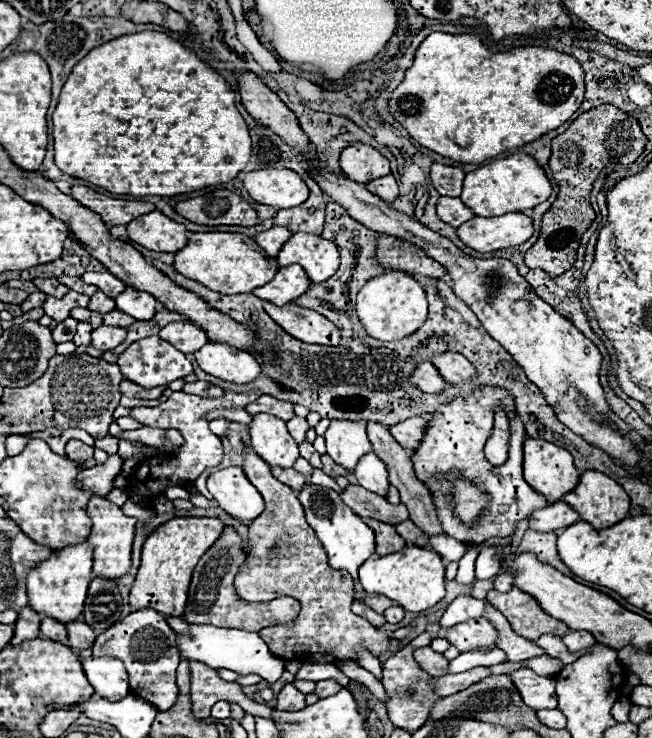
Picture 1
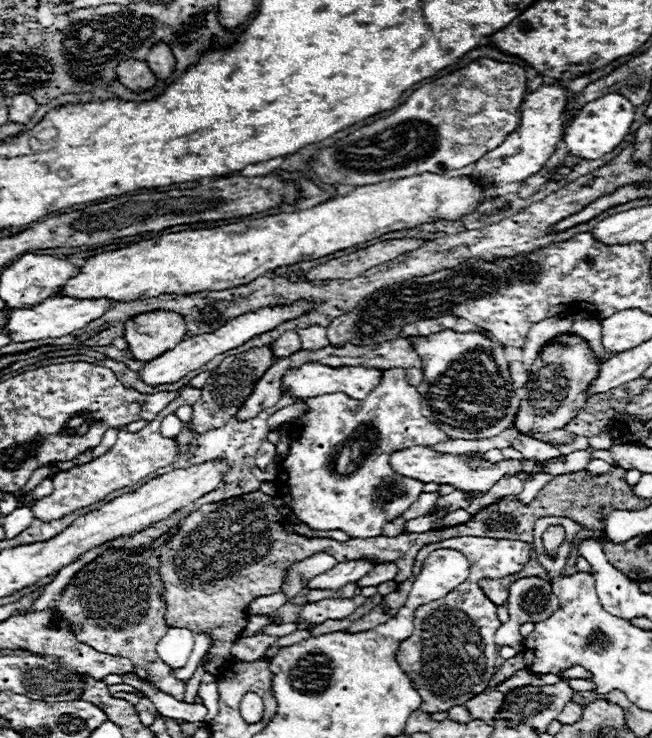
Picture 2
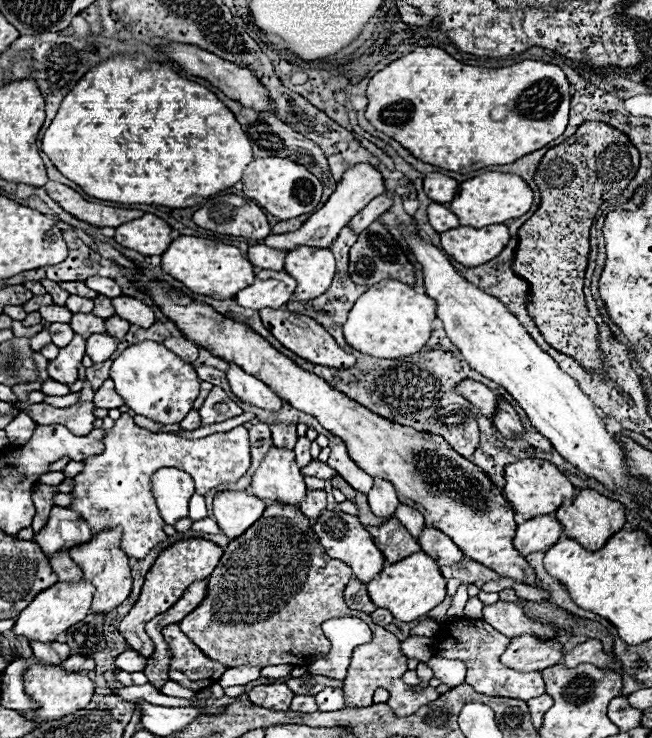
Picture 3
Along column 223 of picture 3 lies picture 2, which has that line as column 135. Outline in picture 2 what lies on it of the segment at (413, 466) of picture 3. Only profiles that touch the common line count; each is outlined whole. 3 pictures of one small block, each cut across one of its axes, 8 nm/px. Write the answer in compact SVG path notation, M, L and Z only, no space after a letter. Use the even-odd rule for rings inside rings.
M144 312L126 320L124 338L134 360L154 360L162 352L182 342L186 334L186 322L176 312Z

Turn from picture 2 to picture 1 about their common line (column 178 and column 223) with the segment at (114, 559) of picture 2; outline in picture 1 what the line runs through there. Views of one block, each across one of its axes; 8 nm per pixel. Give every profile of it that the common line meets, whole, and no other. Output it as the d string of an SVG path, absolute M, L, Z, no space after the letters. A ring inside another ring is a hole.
M192 660L190 672L192 672L190 700L192 700L194 718L208 718L210 708L220 700L236 702L246 713L253 716L272 718L272 708L244 698L244 694L240 692L240 686L236 682L222 680L214 668L208 668L208 666Z

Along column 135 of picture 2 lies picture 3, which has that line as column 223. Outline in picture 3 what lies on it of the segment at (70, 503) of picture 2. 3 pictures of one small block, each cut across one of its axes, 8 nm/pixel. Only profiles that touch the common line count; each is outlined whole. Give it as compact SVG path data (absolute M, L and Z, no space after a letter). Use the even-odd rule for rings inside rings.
M122 414L114 422L114 428L106 432L102 454L84 460L84 470L74 478L74 490L70 492L72 504L68 508L84 516L92 534L120 526L120 548L128 558L144 560L154 546L166 540L164 520L152 494L152 474L156 470L178 468L188 472L194 478L196 492L204 496L220 484L238 482L240 476L248 472L250 464L250 440L244 426L210 434L200 440L186 440L168 432L152 434L146 428L136 426L132 416Z

